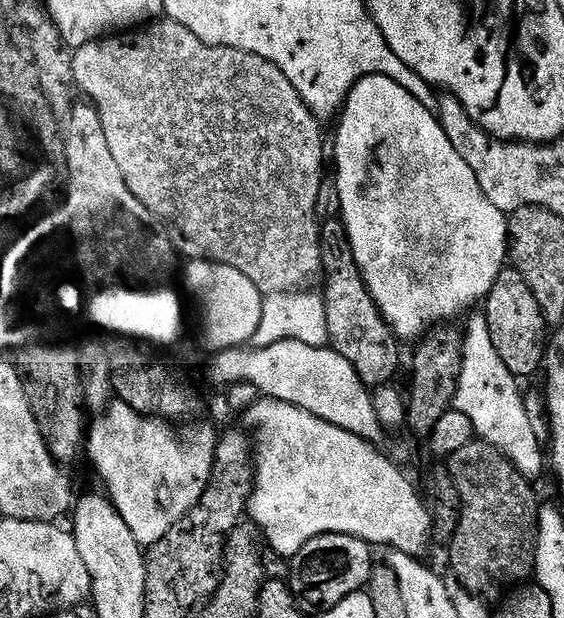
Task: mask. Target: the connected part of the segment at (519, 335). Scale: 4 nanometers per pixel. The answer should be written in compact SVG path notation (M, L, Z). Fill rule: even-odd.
M505 268L500 271L494 288L485 298L482 312L487 317L490 340L494 348L498 348L498 356L502 356L502 364L510 368L512 375L518 380L525 380L539 370L541 373L546 358L546 323L542 308L538 308L538 300L534 300L534 292L517 270Z

